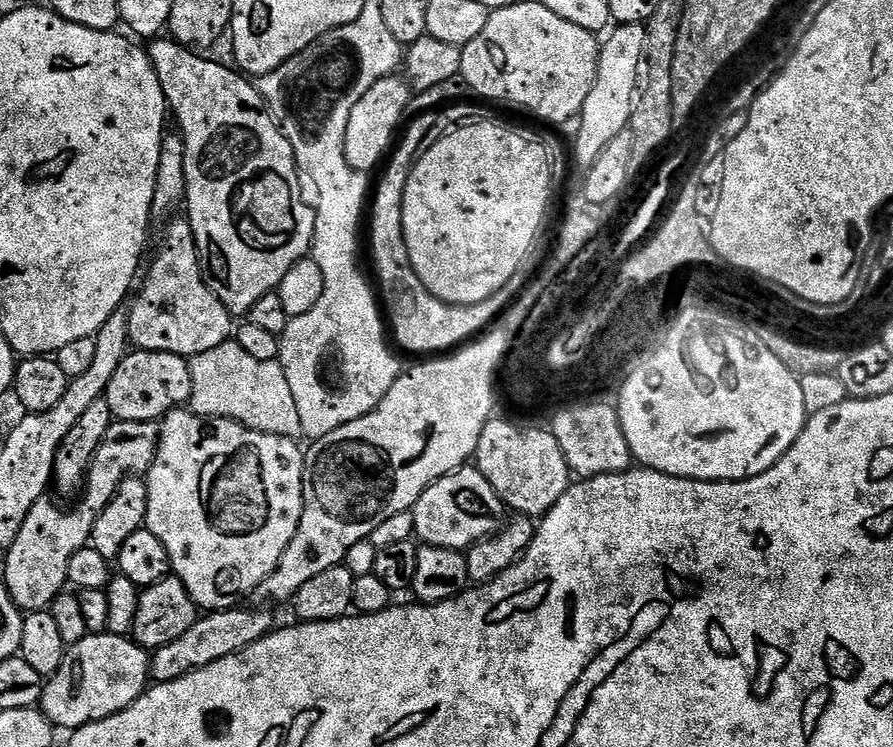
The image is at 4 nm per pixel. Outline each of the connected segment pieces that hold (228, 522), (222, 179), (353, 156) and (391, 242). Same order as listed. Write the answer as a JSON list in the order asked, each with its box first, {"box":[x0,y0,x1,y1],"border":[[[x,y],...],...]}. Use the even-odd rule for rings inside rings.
[{"box":[145,407,304,613],"border":[[[187,407],[177,408],[175,412],[169,412],[160,425],[160,449],[156,451],[156,457],[148,467],[146,479],[148,482],[148,505],[146,506],[145,525],[157,536],[158,542],[166,546],[166,554],[170,554],[172,572],[186,586],[190,598],[196,604],[197,609],[205,613],[220,612],[224,608],[234,608],[241,603],[244,595],[255,593],[269,574],[280,565],[282,554],[286,554],[286,546],[294,538],[298,530],[298,522],[304,513],[304,457],[303,447],[296,445],[297,441],[291,436],[280,436],[277,433],[259,432],[254,428],[247,428],[236,420],[228,420],[222,416],[199,416],[197,412]]]},{"box":[147,38,315,317],"border":[[[156,38],[151,41],[152,45],[147,45],[148,57],[152,59],[152,69],[158,74],[158,82],[164,91],[164,99],[167,107],[176,115],[176,120],[180,123],[179,135],[184,138],[184,149],[186,150],[186,218],[192,227],[192,233],[196,239],[196,250],[200,253],[201,265],[206,269],[206,276],[209,288],[212,293],[228,307],[228,311],[233,317],[247,317],[248,312],[266,294],[279,289],[282,278],[286,278],[286,270],[294,267],[298,261],[305,259],[311,253],[312,241],[315,238],[315,207],[304,201],[304,192],[300,189],[302,175],[296,167],[294,150],[291,149],[287,136],[277,124],[277,120],[269,112],[264,97],[260,95],[260,89],[247,75],[241,74],[235,67],[227,68],[224,64],[219,64],[216,60],[207,60],[207,55],[199,51],[186,48],[182,44],[177,44],[171,38]]]},{"box":[345,74,414,173],"border":[[[393,74],[382,78],[350,110],[350,120],[345,136],[345,158],[349,166],[356,172],[371,173],[371,168],[380,159],[383,161],[393,147],[394,137],[401,127],[400,119],[403,118],[404,111],[408,108],[408,99],[414,96],[413,89],[410,87],[407,79],[400,77],[399,80],[398,77],[399,75]],[[392,135],[394,135],[393,140]]]},{"box":[368,114,485,354],"border":[[[421,114],[408,129],[406,129],[407,127],[403,129],[404,137],[402,137],[402,132],[391,153],[390,159],[387,161],[388,169],[385,170],[380,185],[377,188],[375,185],[374,195],[370,200],[372,233],[369,234],[368,240],[372,243],[372,264],[376,267],[376,280],[380,283],[378,296],[382,301],[383,311],[386,313],[391,335],[393,332],[397,342],[408,352],[444,354],[479,337],[485,328],[484,320],[480,317],[481,309],[479,307],[442,302],[434,294],[430,294],[430,290],[426,290],[422,278],[418,278],[418,274],[410,262],[410,254],[404,237],[402,206],[404,205],[406,182],[408,175],[412,173],[414,163],[412,161],[413,148],[416,148],[416,144],[423,139],[426,124],[427,117]]]}]

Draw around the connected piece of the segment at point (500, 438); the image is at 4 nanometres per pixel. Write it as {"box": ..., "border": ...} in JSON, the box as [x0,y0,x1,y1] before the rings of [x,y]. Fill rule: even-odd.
{"box":[474,420,570,518],"border":[[[488,420],[482,438],[478,438],[474,464],[505,505],[524,516],[543,518],[570,486],[567,458],[547,427],[523,428],[512,420]]]}

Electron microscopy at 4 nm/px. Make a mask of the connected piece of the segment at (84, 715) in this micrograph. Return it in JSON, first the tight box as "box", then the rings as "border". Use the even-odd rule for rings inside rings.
{"box":[38,634,150,730],"border":[[[89,634],[86,638],[82,638],[82,642],[71,645],[65,651],[62,666],[58,666],[56,673],[47,677],[43,685],[38,707],[57,729],[75,730],[126,710],[126,706],[133,704],[149,684],[150,656],[135,640],[128,636]]]}

